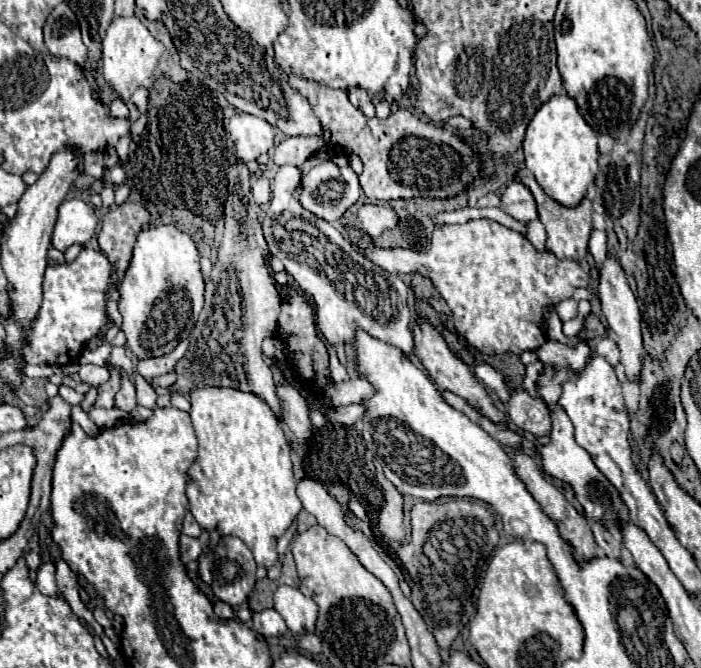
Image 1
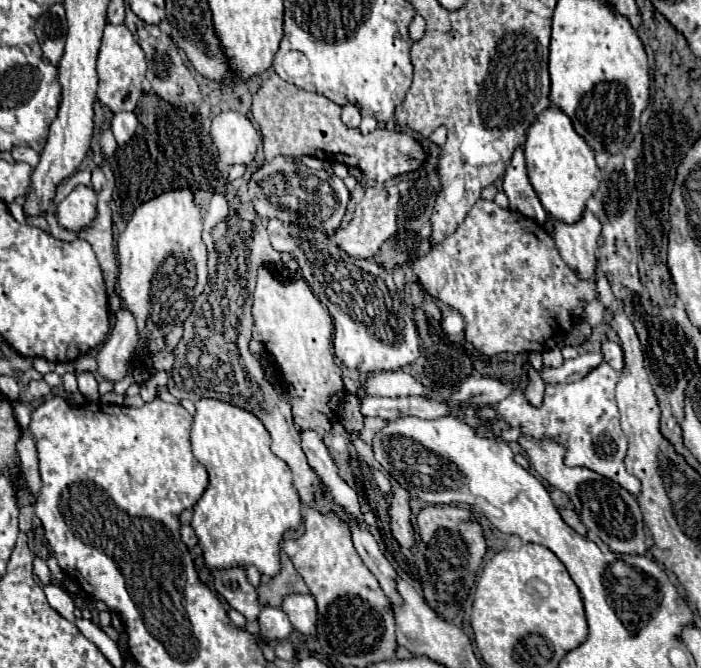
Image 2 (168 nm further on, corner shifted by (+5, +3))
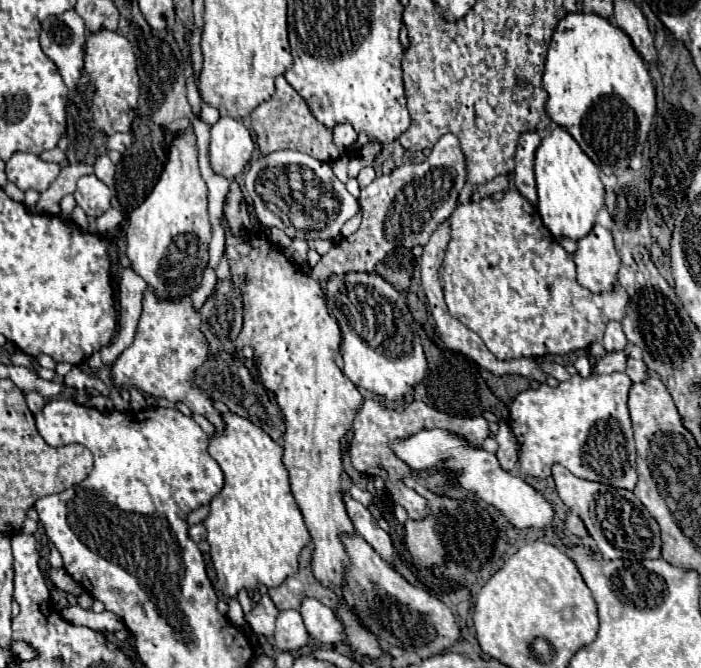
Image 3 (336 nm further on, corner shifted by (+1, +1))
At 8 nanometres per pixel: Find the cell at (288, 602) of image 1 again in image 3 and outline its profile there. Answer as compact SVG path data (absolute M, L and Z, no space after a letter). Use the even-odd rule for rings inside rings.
M303 599L301 603L301 617L309 631L309 635L325 645L335 645L345 641L345 627L337 613L323 605L317 599Z

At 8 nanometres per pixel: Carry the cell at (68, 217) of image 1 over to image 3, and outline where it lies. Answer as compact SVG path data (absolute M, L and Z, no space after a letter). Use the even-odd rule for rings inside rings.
M83 175L77 181L75 199L89 217L99 217L111 207L111 189L95 175Z

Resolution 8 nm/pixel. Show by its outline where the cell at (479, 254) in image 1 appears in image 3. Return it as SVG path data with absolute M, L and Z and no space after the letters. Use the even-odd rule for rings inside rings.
M509 189L505 191L505 197L501 201L491 201L489 197L479 201L479 203L459 203L453 211L453 215L449 217L449 231L451 231L451 239L449 239L449 249L445 251L445 259L441 263L439 269L439 281L445 293L445 303L449 307L449 313L459 319L463 325L467 325L471 331L475 331L487 345L487 349L497 357L497 359L523 359L523 357L543 357L543 355L567 355L579 349L587 349L591 343L601 343L603 341L603 331L605 325L609 321L621 321L625 317L625 309L629 303L627 291L621 285L615 285L613 291L609 295L593 295L589 289L581 287L577 283L577 273L575 273L575 263L573 257L555 241L555 237L547 231L547 227L543 227L543 221L539 219L537 209L517 191L517 189Z

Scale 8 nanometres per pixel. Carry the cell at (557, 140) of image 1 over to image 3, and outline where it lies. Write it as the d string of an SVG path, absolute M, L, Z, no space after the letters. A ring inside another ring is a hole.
M553 127L551 135L543 137L535 153L535 179L537 179L537 211L543 225L561 239L583 239L595 225L597 213L605 207L605 189L601 183L601 171L581 151L563 127Z

